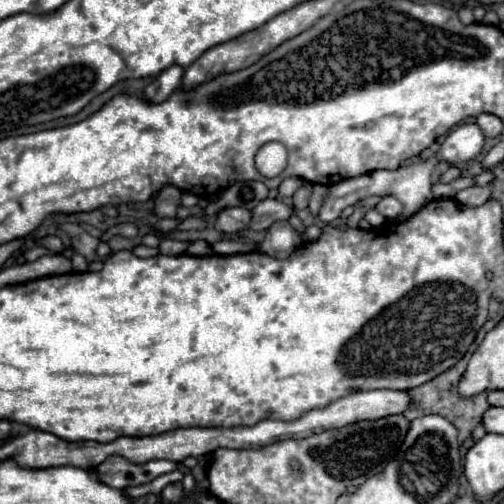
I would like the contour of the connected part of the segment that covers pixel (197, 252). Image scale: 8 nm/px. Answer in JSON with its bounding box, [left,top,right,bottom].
[188,240,212,256]

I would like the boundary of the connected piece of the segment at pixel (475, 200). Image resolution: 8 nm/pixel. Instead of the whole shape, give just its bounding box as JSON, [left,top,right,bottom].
[454,186,492,208]

